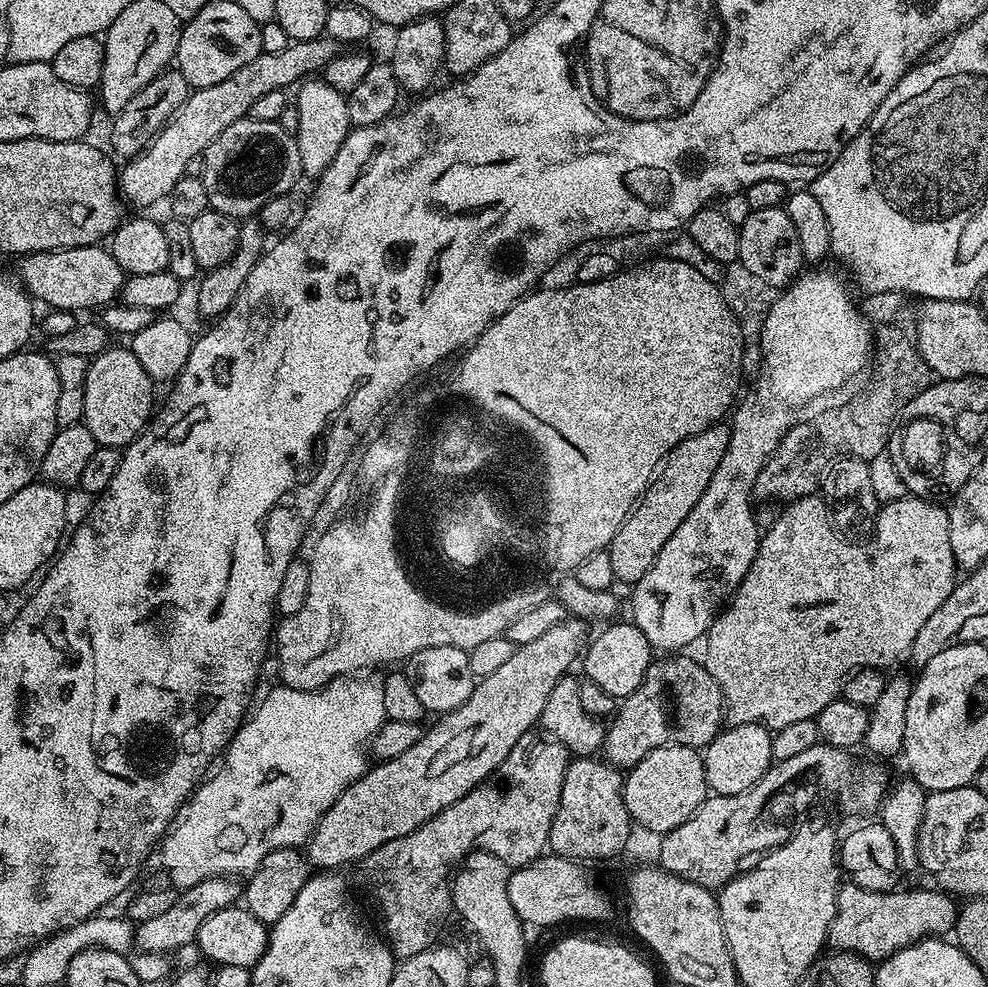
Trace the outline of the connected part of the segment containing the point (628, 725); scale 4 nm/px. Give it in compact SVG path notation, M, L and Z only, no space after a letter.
M668 654L663 657L665 660L653 659L638 690L619 701L610 720L612 725L607 725L602 749L603 759L613 768L630 769L642 762L646 754L667 744L703 749L722 731L726 709L718 682L714 682L699 659L691 660L684 655L688 654Z

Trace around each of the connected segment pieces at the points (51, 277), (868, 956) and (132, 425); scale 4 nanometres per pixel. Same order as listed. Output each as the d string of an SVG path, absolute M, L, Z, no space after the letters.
M104 246L62 248L55 252L34 252L23 257L18 280L29 296L40 300L52 310L83 313L83 308L103 309L124 291L126 273L114 262L111 251Z
M851 882L841 883L836 890L836 913L830 922L827 943L833 949L842 952L855 952L857 956L862 956L869 962L879 962L887 956L893 956L895 952L909 948L919 940L944 938L955 929L958 904L951 895L940 890L923 892L920 888L914 889L913 892L900 891L871 892Z
M109 346L97 356L91 357L86 374L86 410L82 423L88 427L90 434L94 434L97 445L123 449L148 427L154 415L152 388L154 388L154 382L148 377L146 370L142 370L142 362L134 358L131 347Z

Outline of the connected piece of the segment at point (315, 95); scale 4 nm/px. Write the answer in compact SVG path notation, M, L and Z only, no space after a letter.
M323 78L305 79L295 92L294 106L298 110L298 130L294 135L298 142L300 171L305 177L319 178L334 162L334 154L338 154L342 142L353 127L348 113L348 101L345 93L334 90L334 86L327 84Z

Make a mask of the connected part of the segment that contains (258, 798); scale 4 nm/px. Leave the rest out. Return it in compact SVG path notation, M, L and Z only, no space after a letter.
M337 678L331 680L325 688L321 688L315 692L276 686L276 689L257 706L256 713L254 713L254 708L251 715L245 719L239 730L236 731L235 736L232 737L232 741L228 743L228 747L222 756L224 768L218 769L219 767L217 767L197 787L196 791L189 796L187 804L177 812L171 828L168 829L166 835L163 837L162 849L164 848L164 861L162 861L162 867L169 872L173 888L183 890L190 886L198 886L198 882L202 882L206 878L214 878L215 876L227 876L229 878L247 877L266 858L266 854L270 854L279 848L294 848L303 845L308 837L316 831L316 823L326 814L326 810L330 810L330 806L334 806L337 798L358 777L364 775L366 771L366 763L364 764L366 745L371 741L372 735L384 725L386 719L384 707L382 706L382 683L360 679L364 678Z

